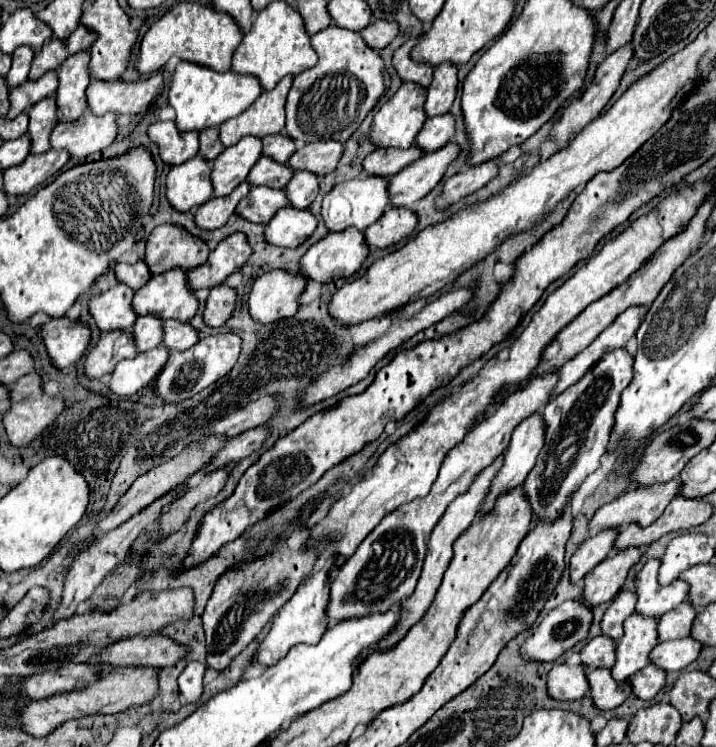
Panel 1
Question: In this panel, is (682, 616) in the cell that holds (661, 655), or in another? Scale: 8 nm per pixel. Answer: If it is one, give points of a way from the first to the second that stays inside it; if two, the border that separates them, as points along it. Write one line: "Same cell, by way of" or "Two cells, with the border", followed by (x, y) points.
Two cells, with the border (660, 642), (670, 641), (673, 639), (682, 639), (683, 637), (690, 636)

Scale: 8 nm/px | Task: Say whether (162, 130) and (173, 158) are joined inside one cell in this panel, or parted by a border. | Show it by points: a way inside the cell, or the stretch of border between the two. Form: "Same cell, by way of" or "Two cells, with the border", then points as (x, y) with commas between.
Same cell, by way of (174, 132)

